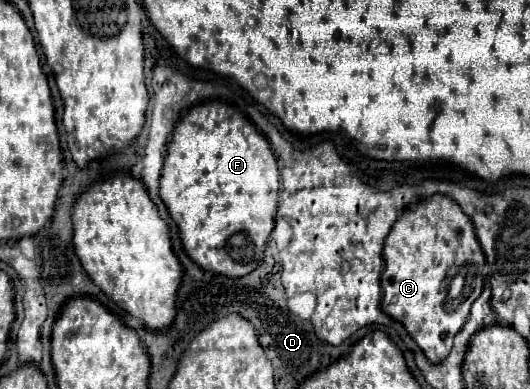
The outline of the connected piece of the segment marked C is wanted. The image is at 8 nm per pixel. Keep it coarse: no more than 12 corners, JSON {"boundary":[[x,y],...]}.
{"boundary":[[434,194],[394,222],[384,312],[428,362],[484,288],[472,220]]}

